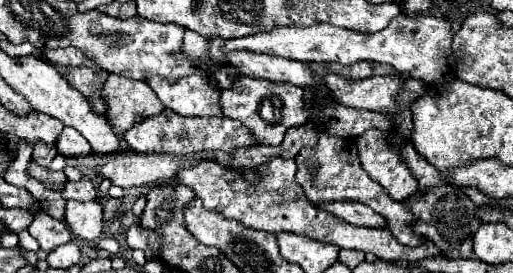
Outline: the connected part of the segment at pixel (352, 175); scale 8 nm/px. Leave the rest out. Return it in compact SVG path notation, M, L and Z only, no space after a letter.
M324 133L324 135L320 135L320 141L316 147L306 147L306 149L302 149L302 153L298 153L296 163L298 163L296 181L302 185L306 197L314 205L326 203L326 201L358 201L358 203L372 207L382 217L386 217L390 231L394 233L394 237L400 243L404 243L408 247L418 247L426 241L424 237L418 237L412 231L412 223L416 221L412 211L404 203L390 199L386 189L378 181L372 181L368 177L368 173L362 169L354 139L344 139L344 137Z

